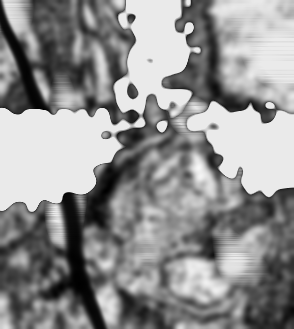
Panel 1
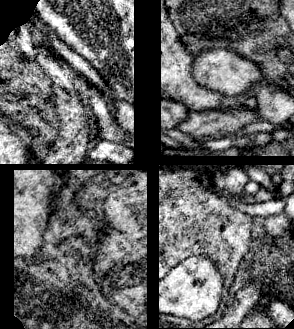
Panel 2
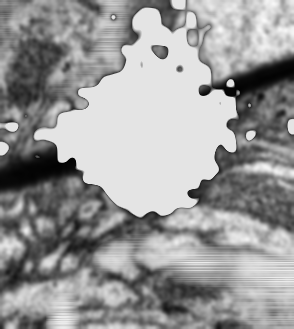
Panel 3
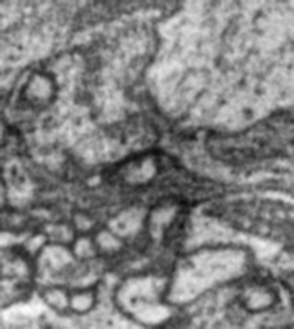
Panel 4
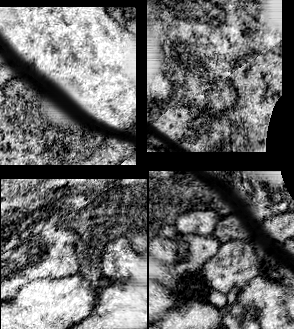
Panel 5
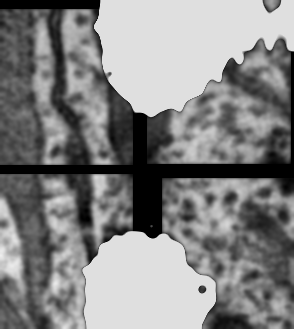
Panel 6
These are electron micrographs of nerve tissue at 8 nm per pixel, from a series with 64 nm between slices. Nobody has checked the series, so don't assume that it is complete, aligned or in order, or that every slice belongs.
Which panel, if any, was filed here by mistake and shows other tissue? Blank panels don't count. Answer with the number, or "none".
6

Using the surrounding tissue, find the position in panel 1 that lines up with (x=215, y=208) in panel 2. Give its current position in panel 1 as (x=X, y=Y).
(x=131, y=247)

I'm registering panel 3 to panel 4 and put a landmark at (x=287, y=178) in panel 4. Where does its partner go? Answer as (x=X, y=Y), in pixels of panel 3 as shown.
(x=266, y=149)

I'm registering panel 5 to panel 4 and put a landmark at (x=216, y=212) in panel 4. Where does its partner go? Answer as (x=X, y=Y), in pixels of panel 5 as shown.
(x=67, y=237)

